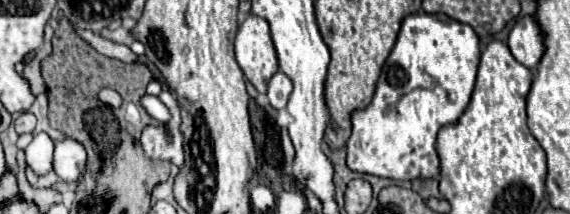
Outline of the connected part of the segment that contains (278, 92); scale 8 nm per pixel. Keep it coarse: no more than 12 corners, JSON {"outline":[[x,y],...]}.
{"outline":[[277,72],[269,80],[269,102],[285,108],[291,96],[291,80]]}

